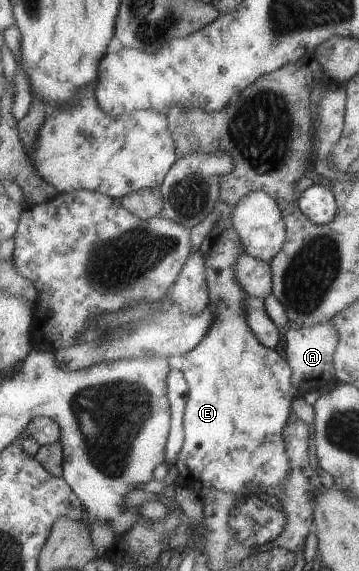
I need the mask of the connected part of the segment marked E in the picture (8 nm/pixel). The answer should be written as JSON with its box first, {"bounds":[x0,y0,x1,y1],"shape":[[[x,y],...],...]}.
{"bounds":[174,212,297,497],"shape":[[[221,212],[215,226],[202,241],[200,249],[205,256],[209,305],[215,310],[217,320],[209,328],[209,334],[201,340],[201,344],[182,356],[181,369],[189,381],[190,392],[184,416],[185,444],[174,464],[178,471],[177,483],[183,487],[194,487],[199,493],[204,488],[217,488],[233,492],[239,497],[251,496],[267,488],[279,488],[291,476],[283,428],[291,418],[291,406],[296,398],[297,387],[289,361],[277,350],[263,346],[247,322],[243,300],[250,296],[241,288],[235,276],[237,260],[246,251],[233,224],[233,212]]]}

